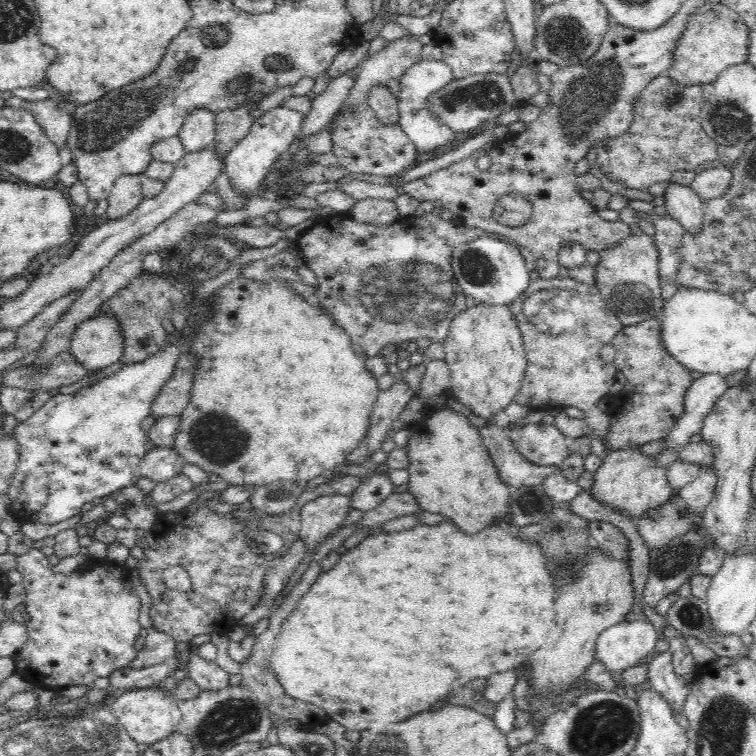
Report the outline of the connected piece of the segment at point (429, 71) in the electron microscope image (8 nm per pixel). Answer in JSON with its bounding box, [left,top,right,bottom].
[399,60,454,152]

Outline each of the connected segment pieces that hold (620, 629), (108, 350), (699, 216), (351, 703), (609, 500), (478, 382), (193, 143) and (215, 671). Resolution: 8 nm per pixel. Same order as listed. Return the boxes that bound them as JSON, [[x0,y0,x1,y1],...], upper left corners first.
[[595,620,658,676],[70,313,124,369],[665,183,705,236],[271,520,557,738],[587,448,672,522],[443,303,527,420],[178,110,216,155],[185,653,231,692]]

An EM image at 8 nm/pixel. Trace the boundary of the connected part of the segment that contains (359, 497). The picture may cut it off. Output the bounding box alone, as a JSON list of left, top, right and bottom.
[351,475,395,513]

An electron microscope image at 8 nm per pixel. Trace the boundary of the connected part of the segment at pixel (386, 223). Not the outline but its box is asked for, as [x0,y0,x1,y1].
[349,200,402,228]

